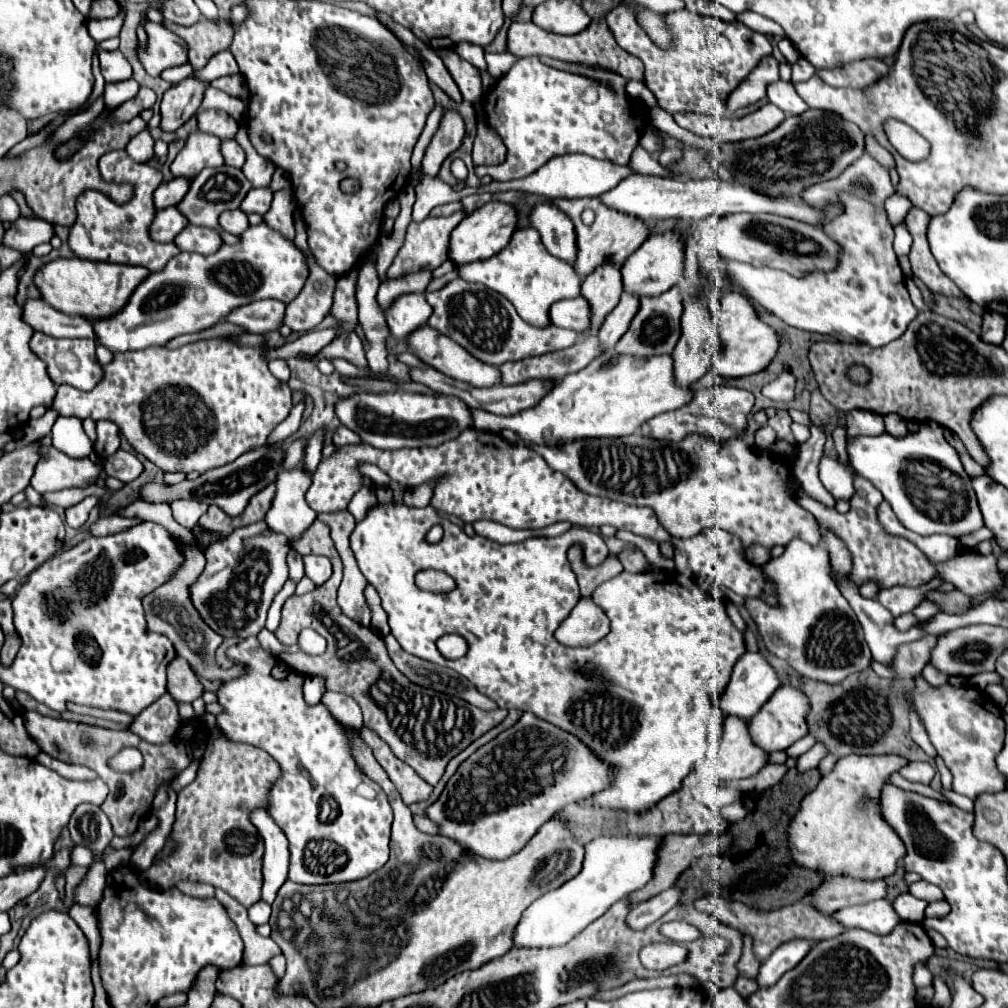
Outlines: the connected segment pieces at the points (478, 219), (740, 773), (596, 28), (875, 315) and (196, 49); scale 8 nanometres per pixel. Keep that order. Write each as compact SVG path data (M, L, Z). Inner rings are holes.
M489 201L483 207L479 207L477 211L469 213L451 233L451 251L449 251L449 259L453 259L457 265L463 263L471 263L471 261L479 261L479 259L489 259L491 255L499 253L509 241L511 235L517 229L517 211L513 205L509 203L501 203L501 201Z
M731 715L731 717L725 719L723 735L711 735L709 737L707 757L705 757L705 761L695 763L693 773L699 775L699 777L705 777L705 779L711 779L715 783L725 783L725 781L737 781L737 779L753 777L763 767L767 767L767 763L769 763L769 753L753 743L753 739L749 735L747 719Z
M599 19L599 23L593 21L585 31L581 31L577 35L555 35L555 33L549 33L549 31L537 27L533 21L529 21L529 23L515 21L509 27L507 49L509 49L509 53L513 53L517 57L547 55L547 57L553 57L553 59L559 59L565 63L581 63L587 67L599 67L605 71L613 71L625 79L641 79L643 77L642 61L631 53L625 53L625 50L615 43L611 29L601 19Z
M841 191L839 199L843 201L845 211L823 227L827 235L843 247L835 271L795 279L785 271L769 267L751 267L749 263L705 257L701 259L703 273L717 287L733 281L749 299L757 301L791 327L829 335L845 343L867 343L869 347L883 347L899 339L919 311L909 297L903 271L893 251L893 225L889 223L885 209L875 207L857 195Z
M219 17L215 21L201 19L193 27L181 27L175 23L163 23L163 27L177 33L187 43L193 71L203 69L215 53L227 49L235 33L235 25L227 17Z

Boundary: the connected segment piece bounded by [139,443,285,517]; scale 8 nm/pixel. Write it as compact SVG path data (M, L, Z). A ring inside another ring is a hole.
M265 443L261 447L255 447L243 453L239 459L235 459L229 465L223 465L215 471L207 471L199 475L199 479L195 481L185 479L183 483L177 483L177 485L165 485L165 483L153 483L153 481L145 483L139 489L139 499L145 503L167 503L167 505L171 505L177 499L197 499L207 505L217 505L229 517L237 517L245 511L249 499L255 493L265 489L269 483L275 483L275 477L283 471L283 459L285 459L283 443L277 443L277 445Z

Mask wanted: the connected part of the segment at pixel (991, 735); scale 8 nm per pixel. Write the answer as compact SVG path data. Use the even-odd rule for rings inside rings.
M923 675L913 679L913 709L919 715L931 743L939 757L945 761L953 775L953 791L969 799L977 799L981 793L997 793L1007 787L1007 777L999 773L995 757L1003 749L1005 723L1001 709L991 701L987 693L977 687L953 687L949 683L931 687Z

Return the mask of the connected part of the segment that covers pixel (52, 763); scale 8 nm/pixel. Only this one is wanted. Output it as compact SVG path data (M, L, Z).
M39 753L35 759L45 763L45 767L51 767L53 771L57 771L61 777L67 777L67 779L85 779L85 781L89 781L89 779L97 777L97 773L93 769L87 769L83 765L69 765L69 763L63 763L63 761L59 761L51 755L45 755L45 753Z

